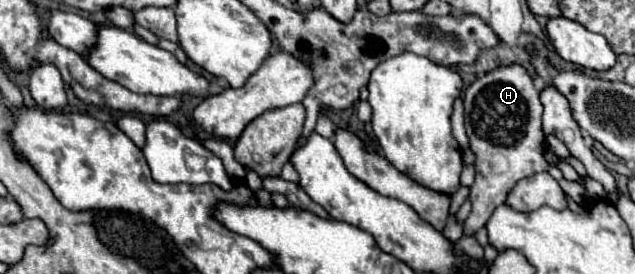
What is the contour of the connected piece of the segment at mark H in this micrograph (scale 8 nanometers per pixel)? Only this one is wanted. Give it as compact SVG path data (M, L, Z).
M522 65L498 67L476 79L464 93L464 109L466 135L470 139L470 149L476 155L476 181L470 187L472 213L464 221L464 235L476 235L520 179L540 171L548 171L554 179L562 179L562 173L544 159L546 137L540 123L542 105L530 75Z

